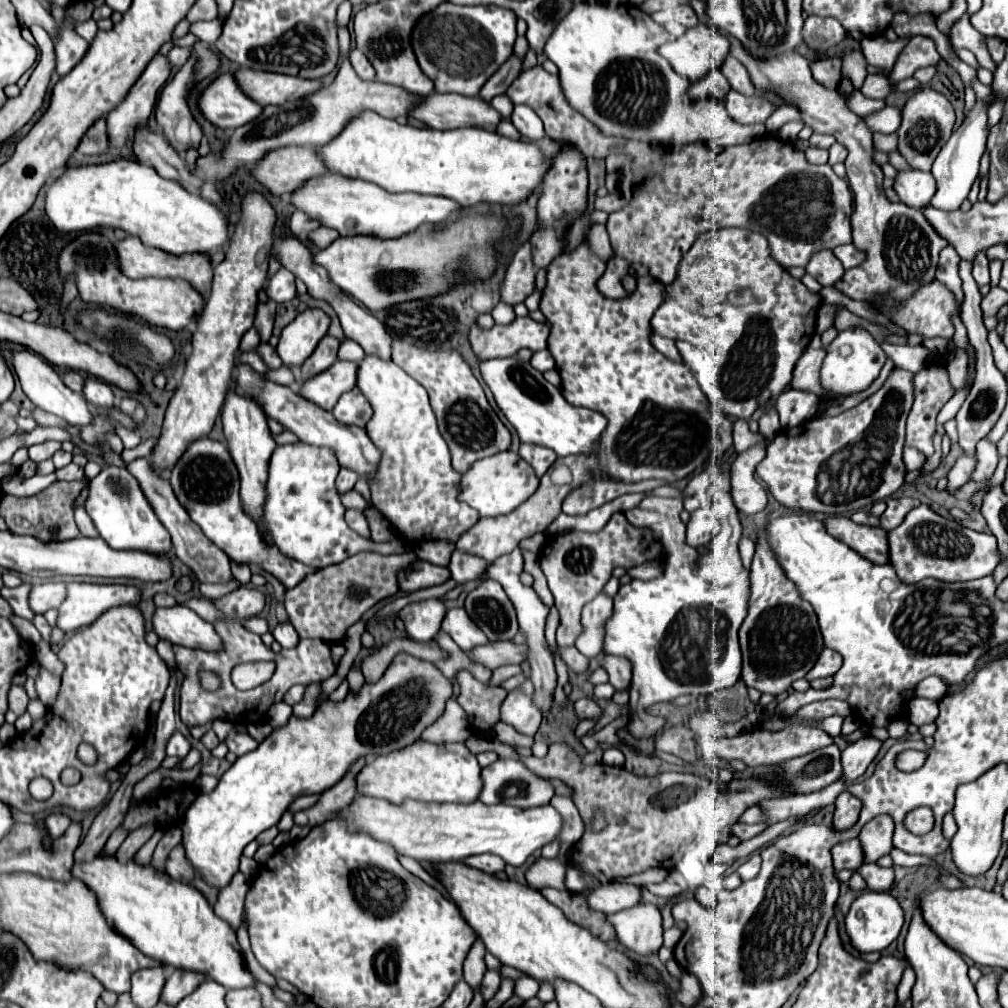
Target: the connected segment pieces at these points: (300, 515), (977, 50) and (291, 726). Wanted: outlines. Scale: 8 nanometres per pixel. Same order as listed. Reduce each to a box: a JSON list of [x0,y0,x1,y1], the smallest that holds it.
[[256,443,410,569],[950,15,996,71],[180,653,452,889]]

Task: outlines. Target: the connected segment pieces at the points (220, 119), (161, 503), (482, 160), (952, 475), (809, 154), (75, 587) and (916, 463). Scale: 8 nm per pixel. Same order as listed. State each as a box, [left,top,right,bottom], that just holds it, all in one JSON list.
[[200,73,262,131],[126,457,234,583],[318,111,552,207],[946,453,978,491],[806,147,828,165],[56,583,140,633],[904,447,926,471]]

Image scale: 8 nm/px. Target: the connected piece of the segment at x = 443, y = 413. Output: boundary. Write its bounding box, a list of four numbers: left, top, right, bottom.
[392,339,510,473]

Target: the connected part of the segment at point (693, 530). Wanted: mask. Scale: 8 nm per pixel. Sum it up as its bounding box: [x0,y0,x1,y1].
[686,507,722,547]

